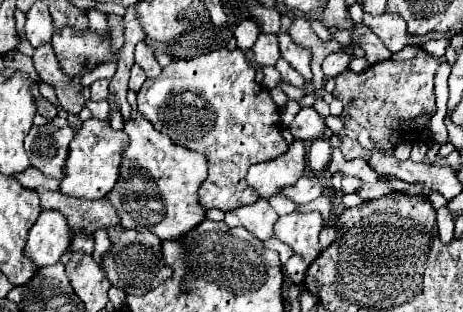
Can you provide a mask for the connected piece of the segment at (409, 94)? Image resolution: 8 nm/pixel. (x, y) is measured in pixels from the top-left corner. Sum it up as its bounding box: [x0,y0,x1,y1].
[333,51,439,161]

